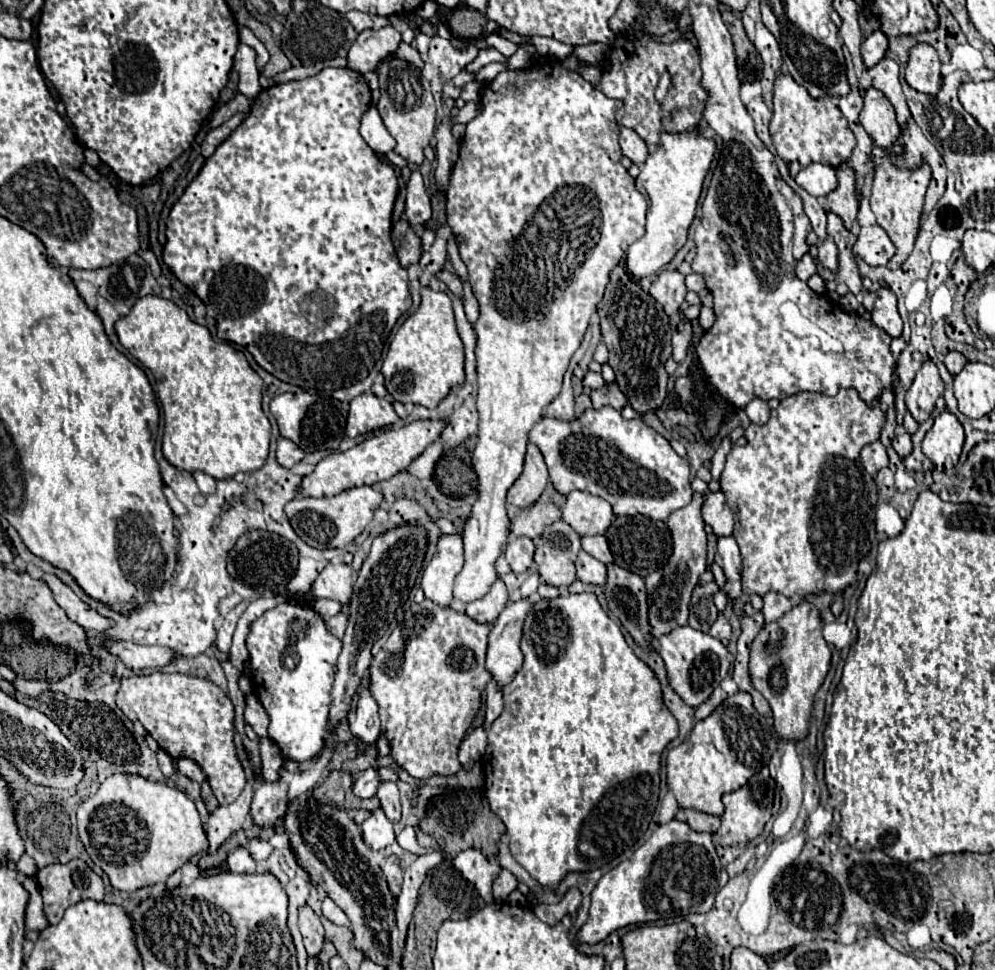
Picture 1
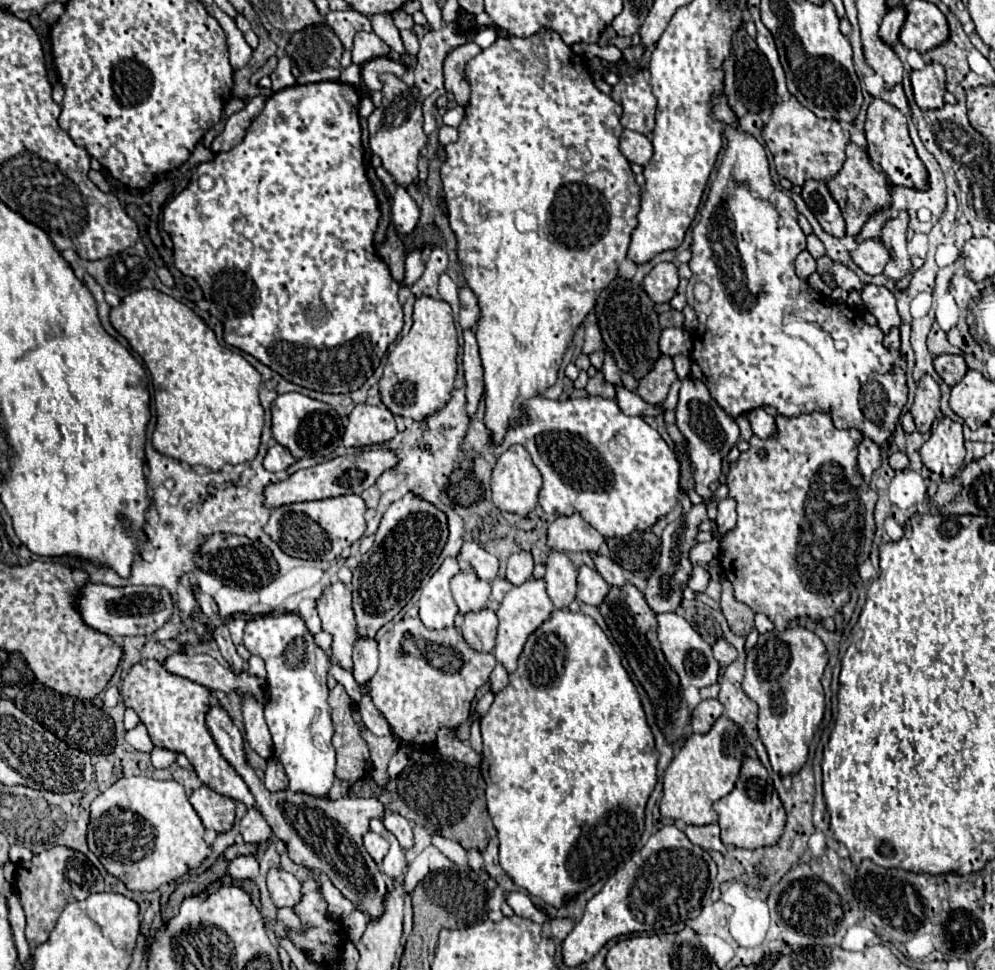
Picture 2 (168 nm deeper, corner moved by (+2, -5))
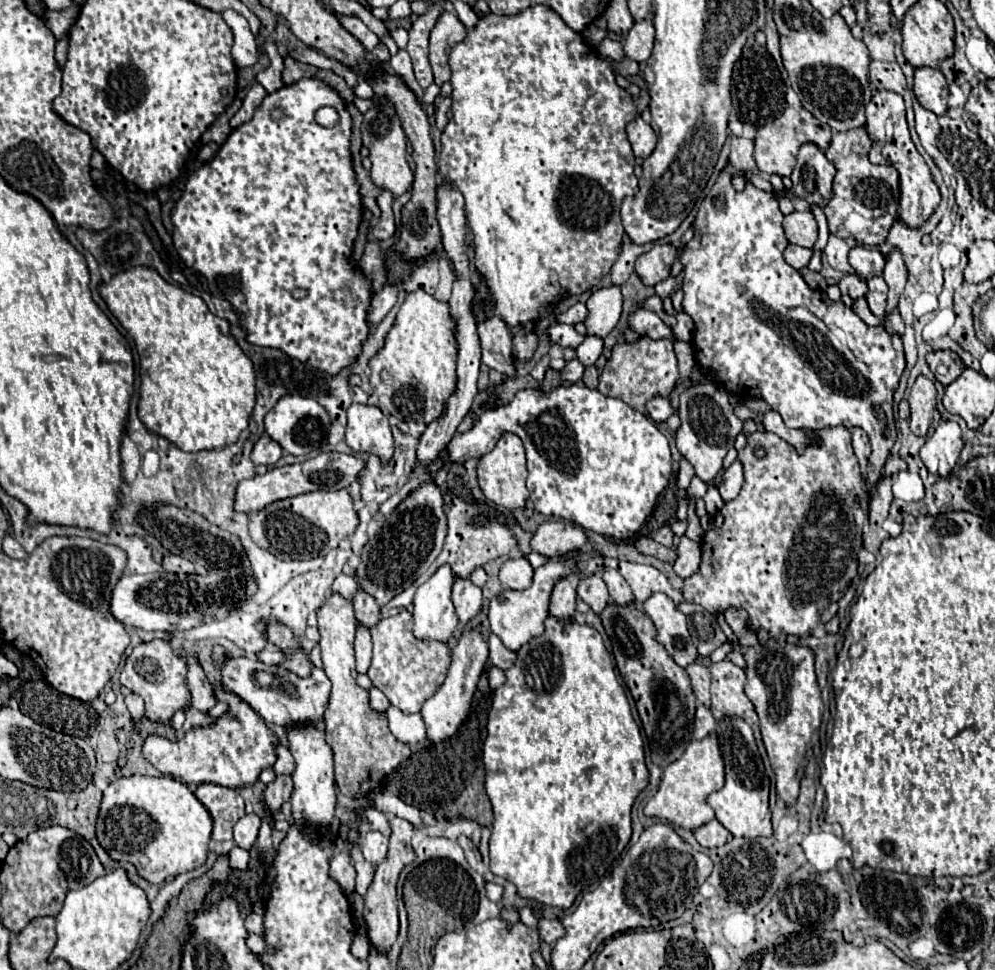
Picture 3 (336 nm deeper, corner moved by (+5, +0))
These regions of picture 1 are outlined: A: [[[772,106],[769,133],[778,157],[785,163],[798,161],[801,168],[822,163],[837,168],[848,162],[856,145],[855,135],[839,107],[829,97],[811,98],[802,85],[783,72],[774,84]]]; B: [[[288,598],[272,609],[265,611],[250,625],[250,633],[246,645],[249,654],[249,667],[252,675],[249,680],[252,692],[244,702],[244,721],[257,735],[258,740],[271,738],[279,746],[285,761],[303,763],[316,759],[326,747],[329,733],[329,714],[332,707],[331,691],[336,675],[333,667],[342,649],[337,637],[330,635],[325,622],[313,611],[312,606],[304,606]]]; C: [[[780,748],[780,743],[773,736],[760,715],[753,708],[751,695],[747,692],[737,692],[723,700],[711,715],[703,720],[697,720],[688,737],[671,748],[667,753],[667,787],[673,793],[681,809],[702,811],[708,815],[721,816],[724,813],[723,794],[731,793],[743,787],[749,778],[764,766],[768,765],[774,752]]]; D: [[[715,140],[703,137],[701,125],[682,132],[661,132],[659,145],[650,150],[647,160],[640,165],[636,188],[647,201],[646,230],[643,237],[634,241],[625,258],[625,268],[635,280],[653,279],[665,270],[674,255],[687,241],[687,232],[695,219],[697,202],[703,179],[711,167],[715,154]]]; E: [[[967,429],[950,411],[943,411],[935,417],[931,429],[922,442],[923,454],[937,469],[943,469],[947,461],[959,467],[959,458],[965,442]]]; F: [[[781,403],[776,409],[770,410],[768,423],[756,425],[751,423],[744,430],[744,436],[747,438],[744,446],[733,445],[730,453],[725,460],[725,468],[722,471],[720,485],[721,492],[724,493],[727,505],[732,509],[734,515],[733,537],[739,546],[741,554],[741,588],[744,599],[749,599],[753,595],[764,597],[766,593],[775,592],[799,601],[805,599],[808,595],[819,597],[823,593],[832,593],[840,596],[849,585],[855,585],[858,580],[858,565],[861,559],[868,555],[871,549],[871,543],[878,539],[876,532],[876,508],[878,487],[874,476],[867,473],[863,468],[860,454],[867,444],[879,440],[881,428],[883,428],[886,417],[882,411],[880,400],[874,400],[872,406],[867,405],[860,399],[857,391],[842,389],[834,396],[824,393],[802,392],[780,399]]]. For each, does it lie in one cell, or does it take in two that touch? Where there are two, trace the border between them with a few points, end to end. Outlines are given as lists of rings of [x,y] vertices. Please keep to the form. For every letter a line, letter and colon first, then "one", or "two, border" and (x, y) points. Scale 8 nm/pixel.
A: one
B: two, border (252, 691), (269, 717), (268, 737)
C: one
D: one
E: one
F: one

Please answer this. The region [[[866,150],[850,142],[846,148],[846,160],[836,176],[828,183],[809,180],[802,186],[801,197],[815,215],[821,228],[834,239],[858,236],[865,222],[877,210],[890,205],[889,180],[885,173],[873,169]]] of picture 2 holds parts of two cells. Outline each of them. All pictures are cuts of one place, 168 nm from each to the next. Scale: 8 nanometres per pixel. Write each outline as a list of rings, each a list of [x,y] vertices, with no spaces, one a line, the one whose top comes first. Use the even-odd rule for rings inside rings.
[[[850,142],[846,148],[846,160],[841,170],[836,176],[828,180],[827,188],[841,209],[847,236],[858,236],[871,214],[890,205],[888,177],[885,173],[875,171],[871,165],[866,150]]]
[[[809,180],[802,186],[800,195],[826,234],[830,234],[834,239],[846,236],[846,225],[841,215],[841,209],[831,197],[827,183]]]

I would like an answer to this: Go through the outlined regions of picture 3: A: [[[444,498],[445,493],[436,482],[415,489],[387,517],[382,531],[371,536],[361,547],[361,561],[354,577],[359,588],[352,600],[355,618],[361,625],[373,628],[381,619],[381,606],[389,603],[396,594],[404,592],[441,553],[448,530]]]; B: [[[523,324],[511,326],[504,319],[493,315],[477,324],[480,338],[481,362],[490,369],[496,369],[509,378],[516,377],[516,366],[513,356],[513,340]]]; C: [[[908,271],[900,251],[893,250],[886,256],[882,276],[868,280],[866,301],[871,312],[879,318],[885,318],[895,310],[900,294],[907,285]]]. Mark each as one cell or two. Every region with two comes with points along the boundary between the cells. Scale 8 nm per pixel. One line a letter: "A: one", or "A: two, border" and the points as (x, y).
A: two, border (359, 588), (363, 587), (368, 591), (380, 606)
B: one
C: two, border (880, 276), (888, 287), (884, 309), (885, 315)

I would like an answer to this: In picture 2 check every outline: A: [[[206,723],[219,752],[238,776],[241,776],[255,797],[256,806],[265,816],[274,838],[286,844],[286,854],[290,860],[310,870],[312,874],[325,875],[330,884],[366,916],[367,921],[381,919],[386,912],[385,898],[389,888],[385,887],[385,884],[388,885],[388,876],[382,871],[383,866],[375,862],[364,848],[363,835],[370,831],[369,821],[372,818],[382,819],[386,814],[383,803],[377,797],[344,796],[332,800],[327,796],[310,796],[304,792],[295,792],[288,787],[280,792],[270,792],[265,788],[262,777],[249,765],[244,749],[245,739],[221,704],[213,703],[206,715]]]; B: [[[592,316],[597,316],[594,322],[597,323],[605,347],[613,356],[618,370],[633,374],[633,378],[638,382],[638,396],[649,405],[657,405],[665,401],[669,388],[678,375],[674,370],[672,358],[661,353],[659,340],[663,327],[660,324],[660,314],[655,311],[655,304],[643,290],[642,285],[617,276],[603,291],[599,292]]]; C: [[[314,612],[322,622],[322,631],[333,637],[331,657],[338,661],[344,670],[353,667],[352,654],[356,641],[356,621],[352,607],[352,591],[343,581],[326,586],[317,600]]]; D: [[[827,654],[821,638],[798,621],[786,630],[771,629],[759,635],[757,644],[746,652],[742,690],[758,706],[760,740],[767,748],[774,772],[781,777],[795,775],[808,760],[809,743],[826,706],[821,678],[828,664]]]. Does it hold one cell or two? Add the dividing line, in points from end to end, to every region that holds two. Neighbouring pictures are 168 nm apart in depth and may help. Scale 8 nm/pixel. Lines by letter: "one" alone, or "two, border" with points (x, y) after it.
A: one
B: two, border (663, 355), (650, 369), (639, 383)
C: one
D: one

